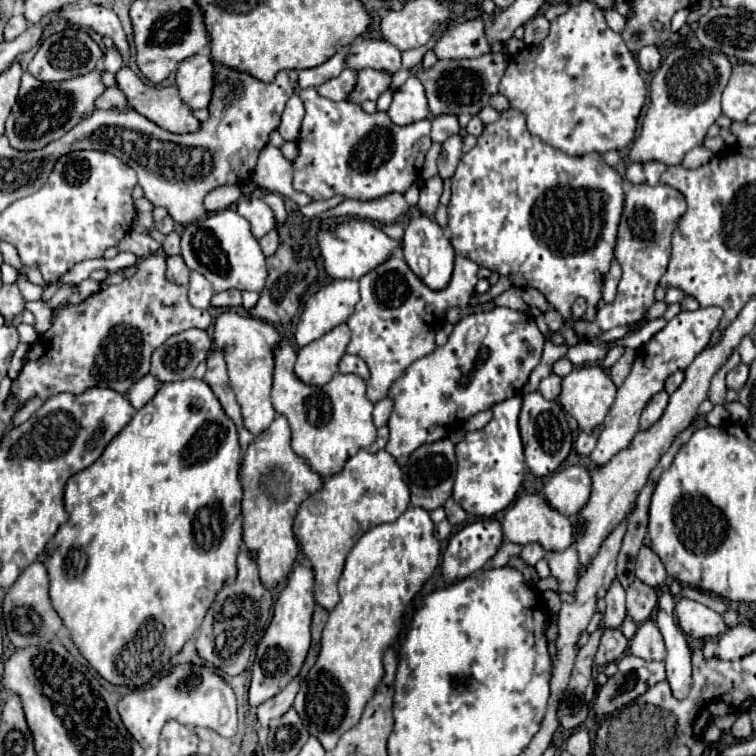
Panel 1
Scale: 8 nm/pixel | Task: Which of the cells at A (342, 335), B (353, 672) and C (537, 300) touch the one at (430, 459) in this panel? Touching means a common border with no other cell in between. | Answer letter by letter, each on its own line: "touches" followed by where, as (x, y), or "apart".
A: apart
B: touches (420, 507)
C: apart

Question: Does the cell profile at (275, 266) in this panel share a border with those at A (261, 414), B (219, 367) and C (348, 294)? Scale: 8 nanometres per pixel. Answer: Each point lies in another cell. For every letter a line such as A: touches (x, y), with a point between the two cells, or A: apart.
A: touches (259, 318)
B: apart
C: touches (298, 311)

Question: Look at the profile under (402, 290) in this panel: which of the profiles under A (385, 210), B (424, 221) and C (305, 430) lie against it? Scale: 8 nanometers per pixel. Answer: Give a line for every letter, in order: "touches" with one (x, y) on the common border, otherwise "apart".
A: apart
B: touches (422, 280)
C: touches (366, 395)

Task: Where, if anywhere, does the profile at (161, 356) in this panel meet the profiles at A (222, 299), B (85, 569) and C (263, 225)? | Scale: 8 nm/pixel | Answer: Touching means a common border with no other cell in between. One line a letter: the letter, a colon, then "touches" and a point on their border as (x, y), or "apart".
A: apart
B: touches (175, 380)
C: apart

